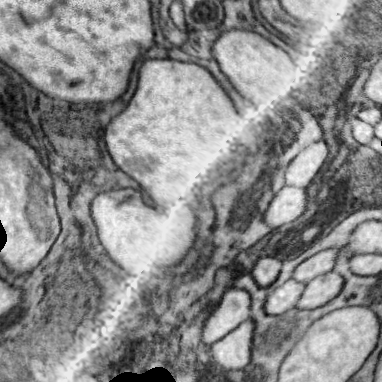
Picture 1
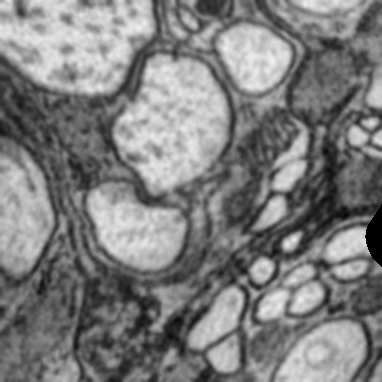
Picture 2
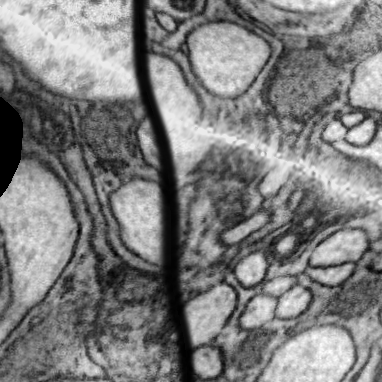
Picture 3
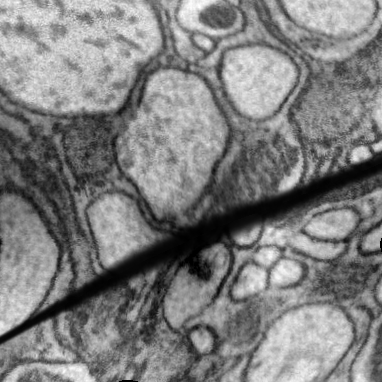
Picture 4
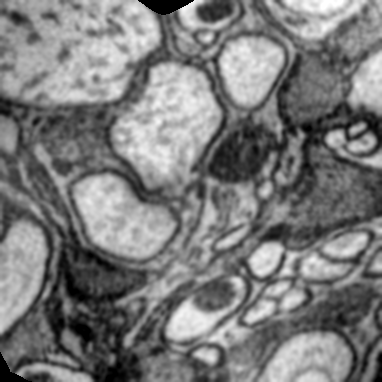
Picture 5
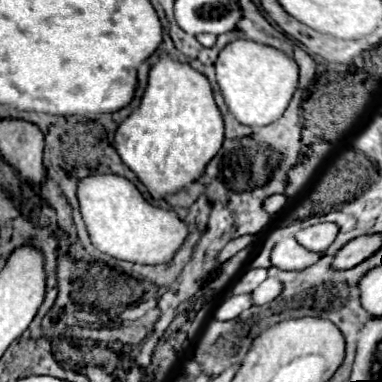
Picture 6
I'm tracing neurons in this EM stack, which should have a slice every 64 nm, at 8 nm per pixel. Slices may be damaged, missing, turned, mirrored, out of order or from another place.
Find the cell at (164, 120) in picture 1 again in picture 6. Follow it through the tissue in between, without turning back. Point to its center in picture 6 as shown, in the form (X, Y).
(167, 144)

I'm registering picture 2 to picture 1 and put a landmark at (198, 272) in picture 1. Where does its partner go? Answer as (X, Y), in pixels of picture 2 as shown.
(196, 278)

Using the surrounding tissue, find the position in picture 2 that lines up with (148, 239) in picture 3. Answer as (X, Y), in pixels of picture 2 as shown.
(114, 236)

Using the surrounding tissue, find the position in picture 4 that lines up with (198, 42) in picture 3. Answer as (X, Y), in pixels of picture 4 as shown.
(234, 59)

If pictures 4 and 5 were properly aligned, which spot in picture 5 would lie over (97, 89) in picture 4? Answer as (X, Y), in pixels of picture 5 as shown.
(93, 78)

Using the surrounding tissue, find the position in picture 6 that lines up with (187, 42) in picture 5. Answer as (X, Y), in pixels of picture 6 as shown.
(187, 39)

